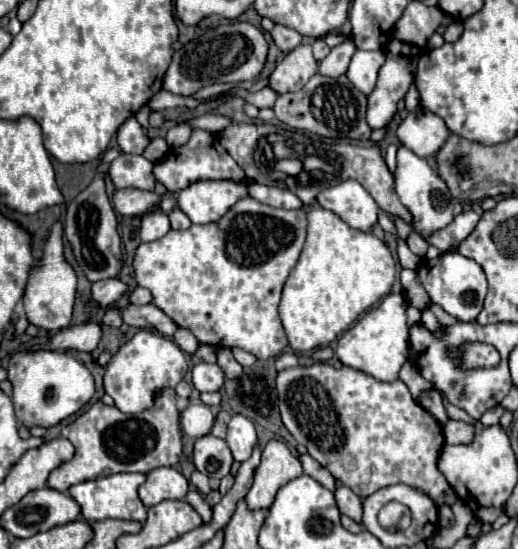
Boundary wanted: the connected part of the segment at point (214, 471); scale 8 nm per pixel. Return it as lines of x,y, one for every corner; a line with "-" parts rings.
206,434
194,444
194,466
210,478
224,478
230,474
234,458
228,444
212,434

